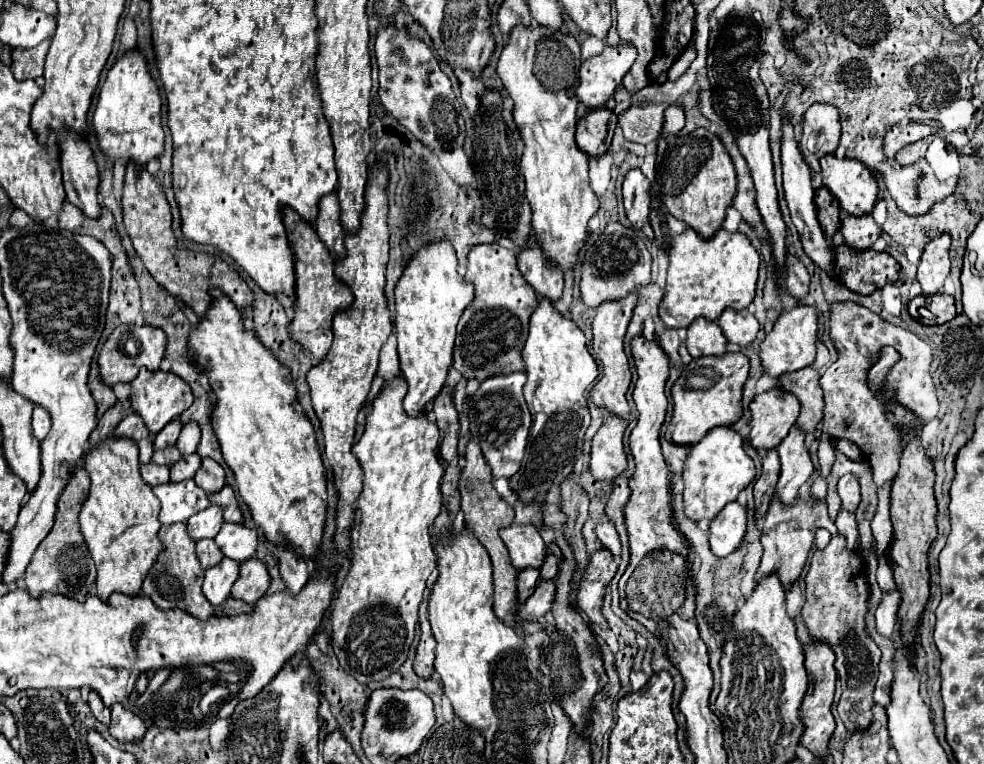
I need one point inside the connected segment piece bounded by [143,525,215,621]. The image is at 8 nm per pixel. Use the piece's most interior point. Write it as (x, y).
(175, 582)

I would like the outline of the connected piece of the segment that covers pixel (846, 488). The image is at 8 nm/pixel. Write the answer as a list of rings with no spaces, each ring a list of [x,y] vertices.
[[[843,475],[837,483],[839,497],[843,501],[843,509],[855,511],[859,501],[861,501],[861,491],[859,491],[859,479],[855,475]]]

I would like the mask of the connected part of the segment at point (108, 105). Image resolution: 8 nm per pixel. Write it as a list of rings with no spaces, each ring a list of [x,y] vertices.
[[[133,47],[109,69],[107,81],[99,93],[99,101],[93,113],[93,127],[97,131],[101,151],[111,159],[123,157],[125,161],[135,161],[137,167],[143,167],[153,157],[159,157],[165,145],[161,105],[163,101],[159,87],[147,69],[147,59],[139,47]]]

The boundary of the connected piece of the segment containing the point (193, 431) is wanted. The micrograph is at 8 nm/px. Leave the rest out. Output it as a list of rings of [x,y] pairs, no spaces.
[[[195,421],[187,423],[179,435],[179,441],[177,441],[177,447],[181,451],[181,455],[191,455],[195,453],[197,445],[199,445],[199,439],[201,439],[201,429]]]

